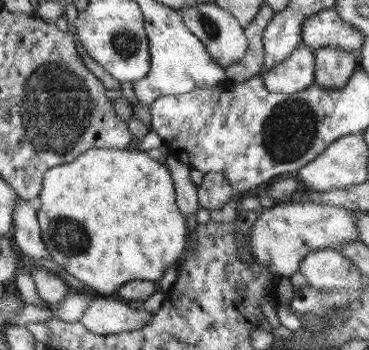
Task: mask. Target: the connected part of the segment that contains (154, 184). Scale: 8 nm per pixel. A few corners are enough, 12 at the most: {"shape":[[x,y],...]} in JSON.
{"shape":[[86,150],[46,170],[51,260],[95,296],[160,281],[186,217],[164,160]]}

